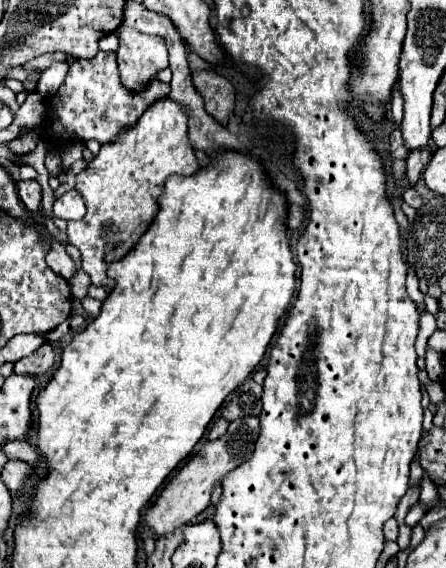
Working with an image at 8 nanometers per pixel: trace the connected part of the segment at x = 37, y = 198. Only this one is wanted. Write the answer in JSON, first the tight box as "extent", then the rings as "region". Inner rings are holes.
{"extent":[17,180,41,212],"region":[[[19,180],[17,182],[17,192],[21,202],[29,212],[37,212],[41,204],[41,186],[35,180]]]}

